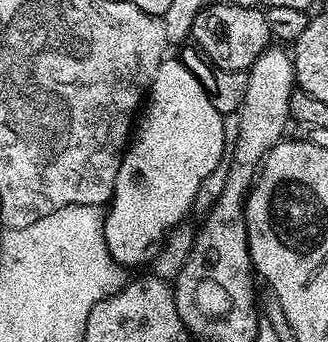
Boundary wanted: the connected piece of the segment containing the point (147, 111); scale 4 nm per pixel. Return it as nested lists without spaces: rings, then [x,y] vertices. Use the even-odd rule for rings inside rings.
[[[164,58],[163,64],[157,69],[157,77],[153,77],[151,90],[145,96],[145,106],[138,116],[129,146],[124,150],[123,160],[117,169],[115,192],[103,216],[105,245],[120,267],[132,269],[142,263],[150,264],[164,240],[193,211],[199,186],[205,177],[209,177],[209,173],[213,173],[217,164],[224,162],[223,123],[224,116],[213,109],[213,101],[207,99],[197,77],[193,77],[193,73],[189,73],[189,69],[178,58]]]

